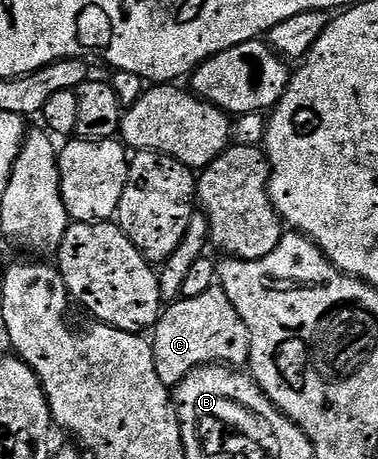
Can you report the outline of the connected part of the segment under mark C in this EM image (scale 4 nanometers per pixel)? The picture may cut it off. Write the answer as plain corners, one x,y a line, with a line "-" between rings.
220,286
204,290
204,294
196,294
196,298
182,296
173,301
159,315
152,329
152,343
156,374
160,374
160,382
171,390
177,389
189,372
207,364
242,366
250,359
248,326
244,326
244,318
236,314
236,306
232,306

